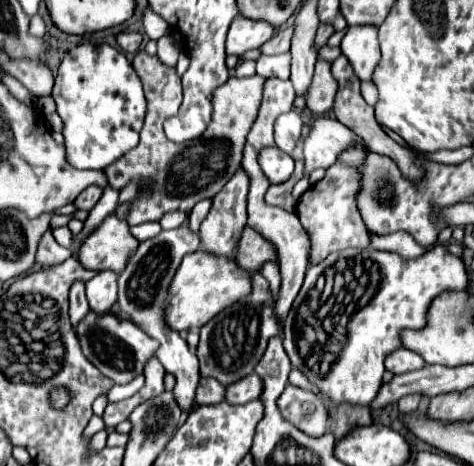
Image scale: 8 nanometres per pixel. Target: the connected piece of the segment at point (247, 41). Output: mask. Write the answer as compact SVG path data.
M244 16L234 18L226 38L226 54L234 54L240 58L244 52L260 48L268 38L272 38L272 34L274 28L266 22L252 22Z

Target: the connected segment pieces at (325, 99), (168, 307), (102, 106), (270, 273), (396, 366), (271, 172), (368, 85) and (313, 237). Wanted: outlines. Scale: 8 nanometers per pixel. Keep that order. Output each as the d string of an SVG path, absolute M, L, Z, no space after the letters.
M318 60L314 70L314 80L308 88L306 106L314 114L326 114L332 108L332 98L336 92L336 80L330 74L330 64Z
M202 250L186 254L172 278L168 288L168 296L164 300L164 322L178 332L202 328L208 320L212 320L220 310L238 302L252 290L250 272L240 268L236 262L228 262L226 258L212 258Z
M80 44L72 48L64 58L56 74L56 84L52 90L52 98L56 102L56 112L62 118L62 136L66 148L66 160L70 166L78 170L104 170L114 164L128 150L138 146L138 134L142 130L144 114L146 114L146 98L140 86L140 78L128 64L126 56L112 48L110 44Z
M267 262L260 270L260 273L268 280L271 294L276 298L281 285L279 267L273 262Z
M400 348L386 358L386 370L390 370L392 374L406 374L412 370L420 370L424 366L426 366L426 362L408 348Z
M264 148L260 152L260 166L272 184L282 184L292 176L294 160L280 148Z
M362 80L360 92L362 92L362 98L364 98L370 106L376 104L376 86L374 86L370 80Z
M352 144L346 148L338 160L326 170L326 176L310 186L296 206L298 218L304 226L304 230L310 236L310 264L320 264L328 254L346 250L350 246L356 248L368 248L370 246L370 232L364 226L364 220L358 212L356 198L362 190L362 166L366 160L368 148L362 144Z

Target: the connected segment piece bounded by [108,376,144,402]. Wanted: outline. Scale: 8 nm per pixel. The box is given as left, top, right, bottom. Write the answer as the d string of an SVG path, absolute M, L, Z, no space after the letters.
M138 376L138 378L134 378L130 384L124 384L124 386L114 384L114 386L112 386L112 390L108 392L108 400L110 400L110 402L126 400L126 398L134 396L142 386L144 386L144 376Z

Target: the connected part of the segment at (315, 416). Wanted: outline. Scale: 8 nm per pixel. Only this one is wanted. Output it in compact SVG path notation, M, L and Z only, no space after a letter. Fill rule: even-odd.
M288 384L276 404L282 418L308 436L322 436L326 432L328 410L314 392Z

